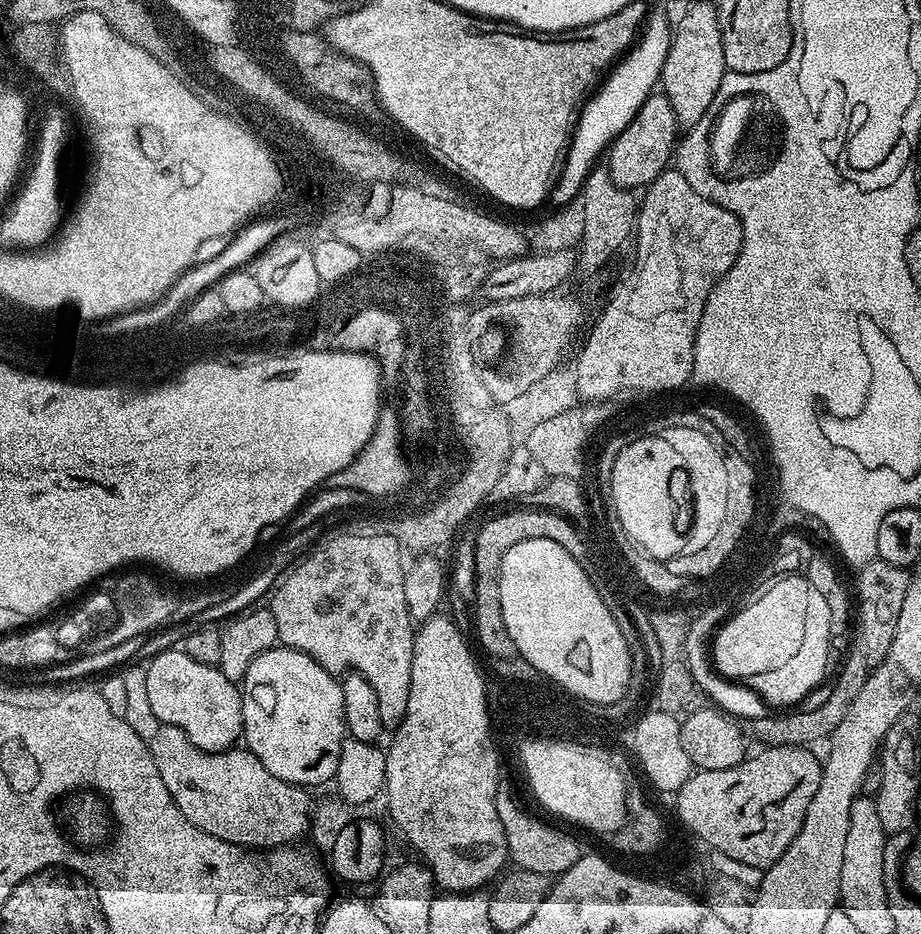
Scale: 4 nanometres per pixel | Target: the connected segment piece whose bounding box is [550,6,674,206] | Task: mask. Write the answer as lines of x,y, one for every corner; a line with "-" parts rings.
656,6
653,12
651,9
642,35
627,55
609,71
595,95
581,107
562,160
559,177
551,188
551,203
563,206
575,201
583,193
585,178
597,167
599,160
596,159
599,156
601,159
607,153
612,141
618,134
622,134
622,130
626,130
628,123
638,114
642,102
646,102
646,98
653,95
655,88
652,87
660,84
660,71
670,50
673,31
673,25
668,23
663,7

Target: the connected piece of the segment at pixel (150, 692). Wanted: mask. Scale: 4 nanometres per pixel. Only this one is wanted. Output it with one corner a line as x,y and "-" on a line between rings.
171,650
158,653
147,661
144,668
146,674
146,694
150,697
150,707
154,714
158,714
161,724
178,726
194,746
198,746
207,752
226,752
241,739
244,731
244,719
242,718
242,692
226,674
220,672
219,667
194,662
185,652

